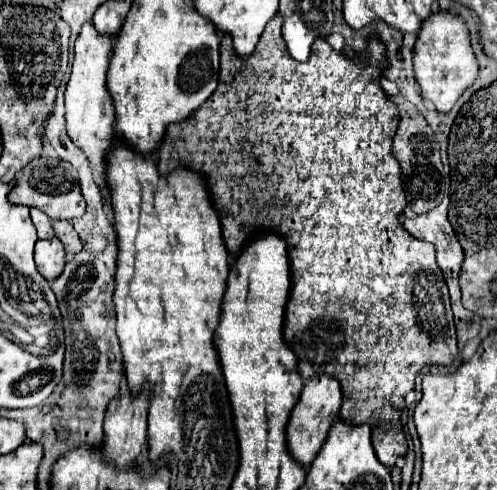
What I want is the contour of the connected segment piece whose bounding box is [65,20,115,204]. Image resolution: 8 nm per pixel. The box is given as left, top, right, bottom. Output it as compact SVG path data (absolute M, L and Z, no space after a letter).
M91 20L85 22L79 32L79 38L75 40L75 60L73 60L69 84L65 90L67 132L75 140L75 144L85 152L87 160L91 162L91 166L95 170L95 182L101 188L101 192L105 194L103 196L105 204L109 204L105 176L103 176L105 154L107 154L107 148L115 134L115 128L113 128L115 126L115 108L113 108L111 92L107 88L107 68L109 68L109 60L111 60L113 42L115 42L113 34L101 34L101 32L97 32L97 28L93 26Z

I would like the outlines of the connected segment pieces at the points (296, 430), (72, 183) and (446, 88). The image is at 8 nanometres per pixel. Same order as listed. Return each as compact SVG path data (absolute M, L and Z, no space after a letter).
M319 374L319 376L313 376L305 388L303 388L303 394L297 402L297 406L293 408L291 412L291 418L289 418L289 424L287 424L287 442L289 442L289 452L293 454L293 458L297 462L301 462L303 466L309 466L311 460L317 456L317 452L321 450L325 438L327 438L327 432L331 428L331 424L339 418L339 408L341 408L341 400L343 400L343 394L341 394L341 386L339 382L329 376L329 374Z
M35 158L33 162L29 162L29 166L25 166L17 174L15 186L9 192L9 202L29 206L29 208L39 208L51 220L69 222L73 218L79 218L85 212L85 198L81 194L77 170L69 162L53 160L53 158Z
M437 10L423 22L413 48L413 68L423 98L429 100L439 112L449 112L463 90L475 82L479 70L477 58L471 48L465 20L457 12Z

